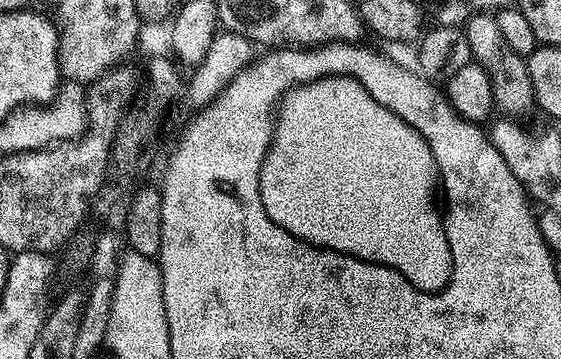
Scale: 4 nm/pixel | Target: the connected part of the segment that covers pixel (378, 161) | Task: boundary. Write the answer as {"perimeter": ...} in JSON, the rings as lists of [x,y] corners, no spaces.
{"perimeter":[[[325,76],[289,89],[275,112],[272,139],[259,174],[259,194],[267,218],[295,238],[382,264],[395,270],[411,286],[440,292],[453,273],[443,212],[437,209],[439,173],[425,139],[387,106],[379,106],[365,85],[349,76]]]}

